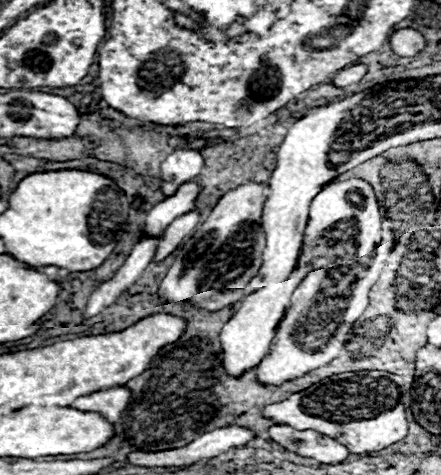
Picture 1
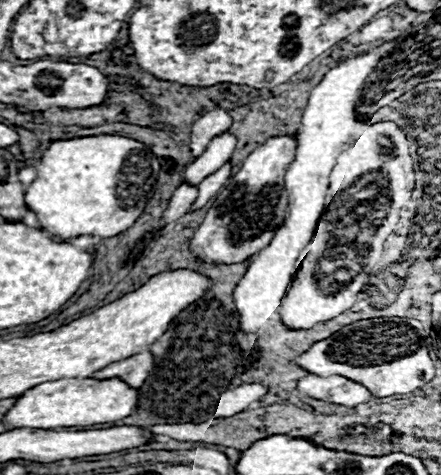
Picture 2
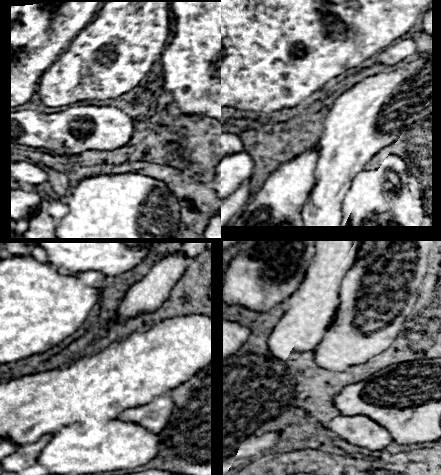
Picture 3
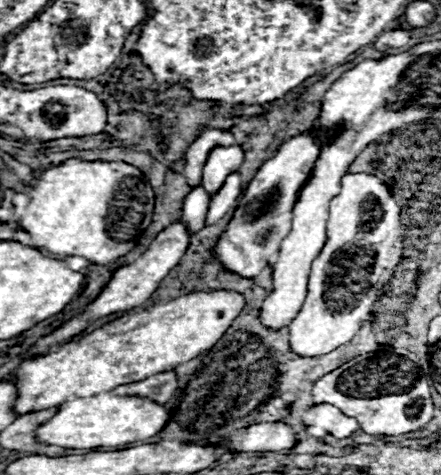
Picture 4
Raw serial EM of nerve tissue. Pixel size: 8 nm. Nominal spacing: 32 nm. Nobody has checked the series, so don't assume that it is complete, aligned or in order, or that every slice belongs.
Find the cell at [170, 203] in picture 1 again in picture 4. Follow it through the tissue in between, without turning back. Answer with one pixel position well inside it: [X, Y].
[223, 160]

